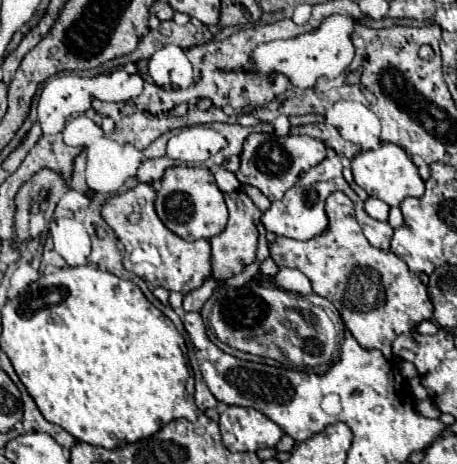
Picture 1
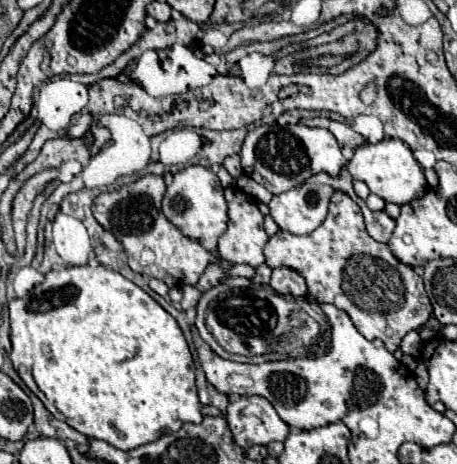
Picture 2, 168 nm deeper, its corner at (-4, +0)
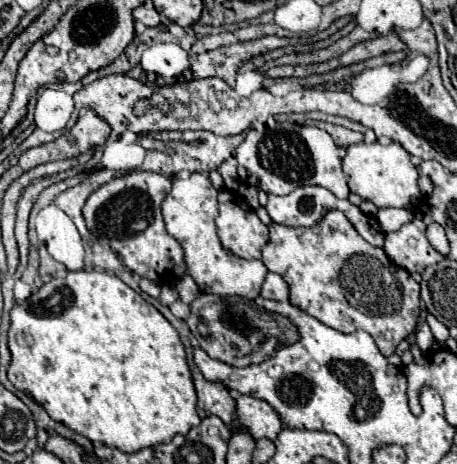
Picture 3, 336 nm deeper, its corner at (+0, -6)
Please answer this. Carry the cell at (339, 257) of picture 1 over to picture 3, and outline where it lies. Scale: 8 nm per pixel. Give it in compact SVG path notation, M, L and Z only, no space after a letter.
M328 212L318 224L310 228L270 224L270 240L262 248L262 262L270 272L284 278L290 288L290 302L302 312L328 324L340 332L354 332L356 328L366 330L384 356L392 356L398 342L408 338L416 330L416 318L420 312L420 286L408 274L408 270L396 266L382 248L368 244L342 212Z

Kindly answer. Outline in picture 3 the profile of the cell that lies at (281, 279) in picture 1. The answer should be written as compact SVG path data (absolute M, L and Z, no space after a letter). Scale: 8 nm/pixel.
M268 272L266 280L262 284L260 296L268 298L268 300L284 302L284 300L288 300L288 284L284 284L284 280L280 280L280 276L276 276L274 272Z

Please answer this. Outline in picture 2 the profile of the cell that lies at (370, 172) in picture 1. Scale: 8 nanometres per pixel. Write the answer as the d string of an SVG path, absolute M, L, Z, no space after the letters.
M384 138L378 144L364 144L356 148L354 158L348 162L348 170L354 180L366 182L370 192L380 196L384 202L404 204L404 202L424 196L428 190L422 166L412 156L412 150L398 138Z

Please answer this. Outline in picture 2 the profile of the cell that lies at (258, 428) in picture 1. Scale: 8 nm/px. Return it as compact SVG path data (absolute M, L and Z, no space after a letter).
M258 396L230 398L226 422L232 430L234 442L242 448L250 448L254 444L266 446L274 440L286 440L288 436L288 426L280 420L272 404Z

